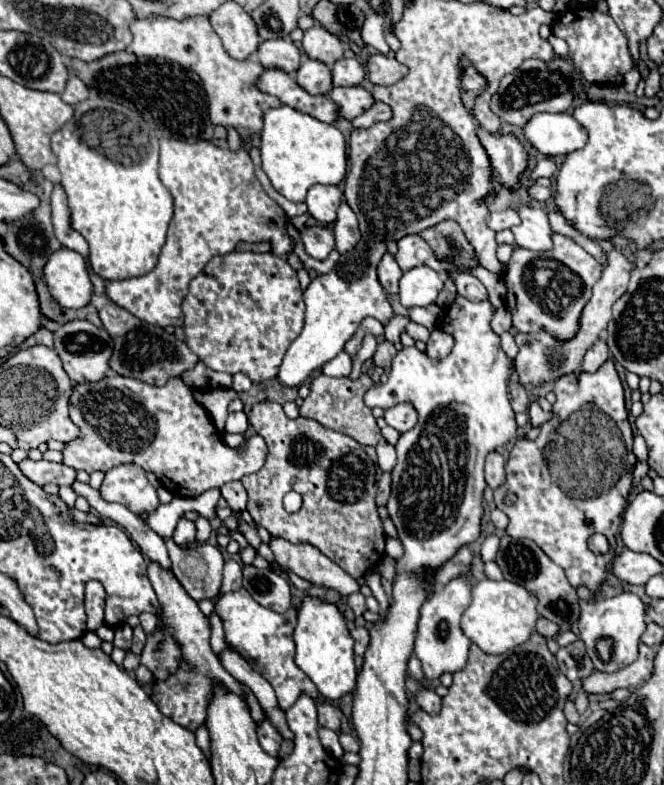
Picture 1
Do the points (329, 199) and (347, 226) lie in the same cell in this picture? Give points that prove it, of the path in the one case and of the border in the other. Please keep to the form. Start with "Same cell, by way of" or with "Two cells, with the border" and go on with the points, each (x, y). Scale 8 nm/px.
Two cells, with the border (334, 223), (337, 218), (338, 208), (344, 200)

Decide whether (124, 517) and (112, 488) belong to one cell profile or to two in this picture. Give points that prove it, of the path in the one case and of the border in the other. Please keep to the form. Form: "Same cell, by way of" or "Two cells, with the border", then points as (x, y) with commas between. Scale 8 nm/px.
Two cells, with the border (98, 490), (100, 496), (106, 502), (121, 504), (122, 506), (126, 506), (126, 508), (128, 508), (128, 510), (131, 510), (134, 514), (139, 515)

